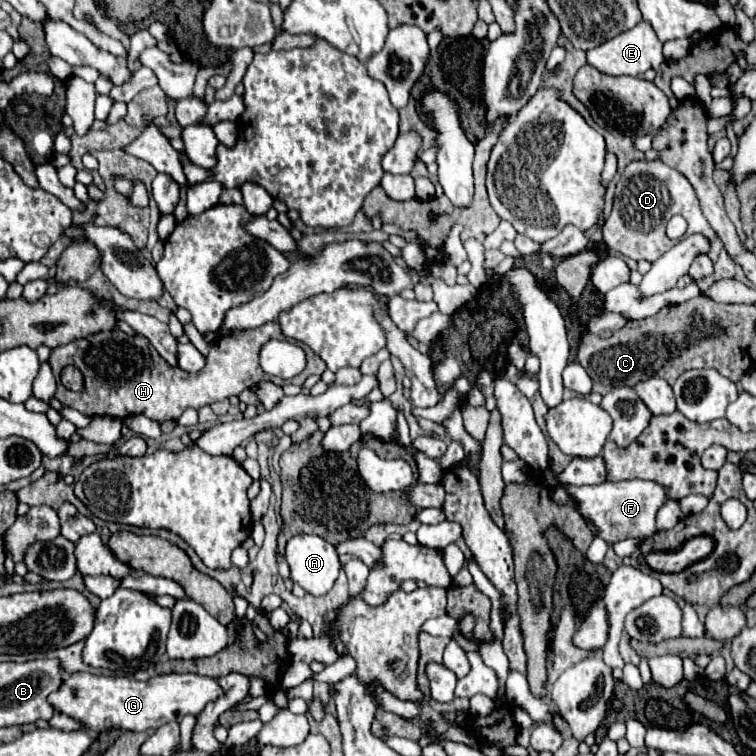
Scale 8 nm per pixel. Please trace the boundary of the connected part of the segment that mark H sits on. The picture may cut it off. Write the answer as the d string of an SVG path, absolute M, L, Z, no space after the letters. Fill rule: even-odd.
M278 321L266 323L264 327L242 331L232 337L224 337L212 343L208 353L208 363L198 373L186 373L178 367L170 367L164 359L160 359L158 351L150 347L144 337L130 337L122 331L106 331L96 333L86 339L78 339L76 343L68 343L52 349L50 367L58 381L56 399L60 399L66 407L78 409L84 415L108 415L126 419L128 415L146 415L158 423L178 419L186 409L206 407L214 401L228 399L232 395L240 395L244 389L252 389L262 381L272 381L276 385L286 385L290 381L282 381L278 377L266 375L260 367L260 349L271 339L287 339L280 329ZM72 363L86 375L86 391L72 393L60 385L60 369Z

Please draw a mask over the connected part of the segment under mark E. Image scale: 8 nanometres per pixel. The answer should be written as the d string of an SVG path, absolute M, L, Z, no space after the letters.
M646 21L638 23L634 29L624 31L620 35L616 35L614 39L608 39L606 43L590 49L586 55L588 55L588 65L592 65L598 71L602 71L606 75L612 75L612 77L642 75L648 69L658 69L662 65L662 61L664 61L662 41L656 37L652 25L646 23Z

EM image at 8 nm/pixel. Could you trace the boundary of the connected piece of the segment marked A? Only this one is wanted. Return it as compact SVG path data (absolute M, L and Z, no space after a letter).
M294 535L292 539L288 539L286 543L286 561L290 565L290 577L294 583L298 583L304 591L308 591L310 595L326 595L340 571L340 561L338 561L338 553L334 549L334 545L330 545L328 541L320 539L318 535Z

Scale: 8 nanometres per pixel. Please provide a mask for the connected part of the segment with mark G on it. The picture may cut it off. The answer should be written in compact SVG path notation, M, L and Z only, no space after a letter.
M72 673L64 679L64 685L48 697L48 701L60 711L78 721L82 721L90 731L100 733L104 729L128 729L128 731L148 731L158 729L164 723L180 723L186 715L198 717L206 703L218 701L224 689L216 679L198 673L168 673L154 675L148 681L136 681L128 675L104 677L92 673Z

